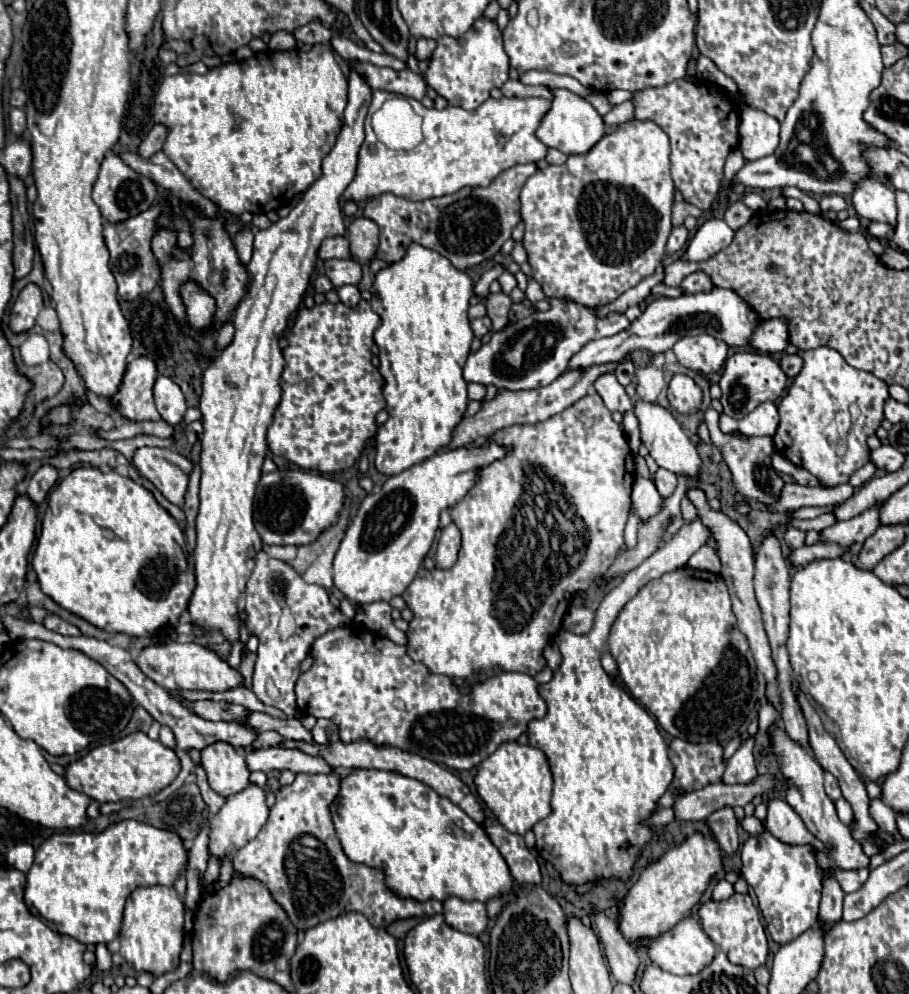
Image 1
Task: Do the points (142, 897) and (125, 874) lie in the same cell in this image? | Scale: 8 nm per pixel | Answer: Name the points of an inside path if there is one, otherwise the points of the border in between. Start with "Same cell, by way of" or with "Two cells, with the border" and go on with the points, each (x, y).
Two cells, with the border (118, 939), (118, 935), (122, 925), (122, 920), (124, 918), (124, 909), (126, 901), (138, 887), (156, 885), (173, 886)

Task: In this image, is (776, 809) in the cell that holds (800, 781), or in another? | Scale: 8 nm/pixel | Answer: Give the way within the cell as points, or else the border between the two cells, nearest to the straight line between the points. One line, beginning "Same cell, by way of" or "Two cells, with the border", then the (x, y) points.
Two cells, with the border (784, 800), (801, 817), (807, 830), (825, 845), (826, 852)

